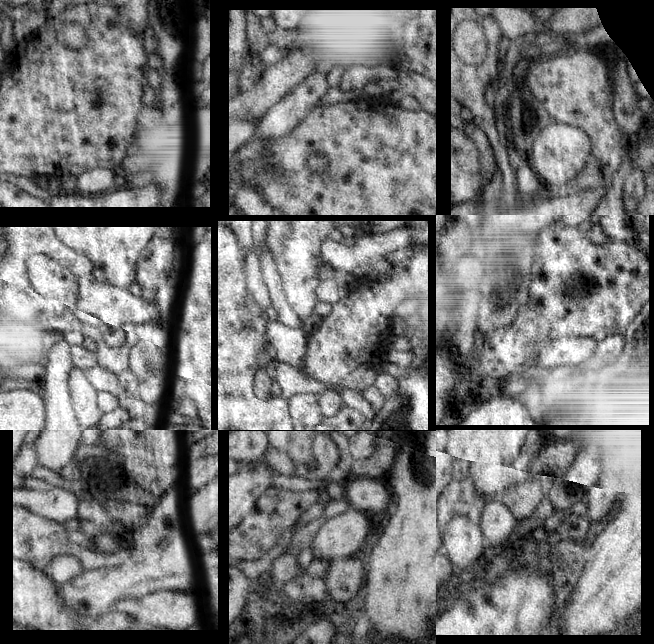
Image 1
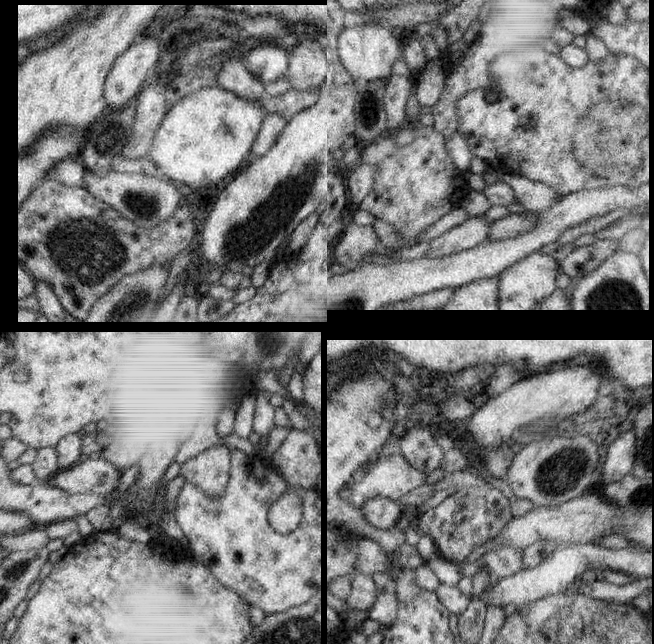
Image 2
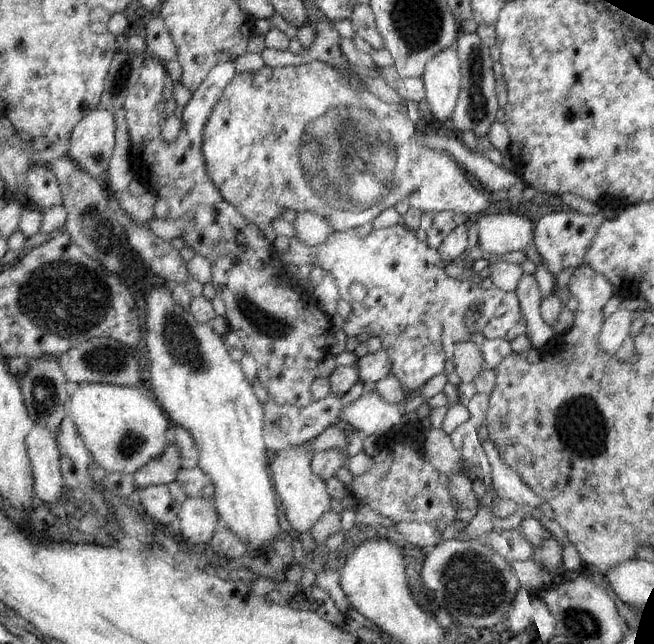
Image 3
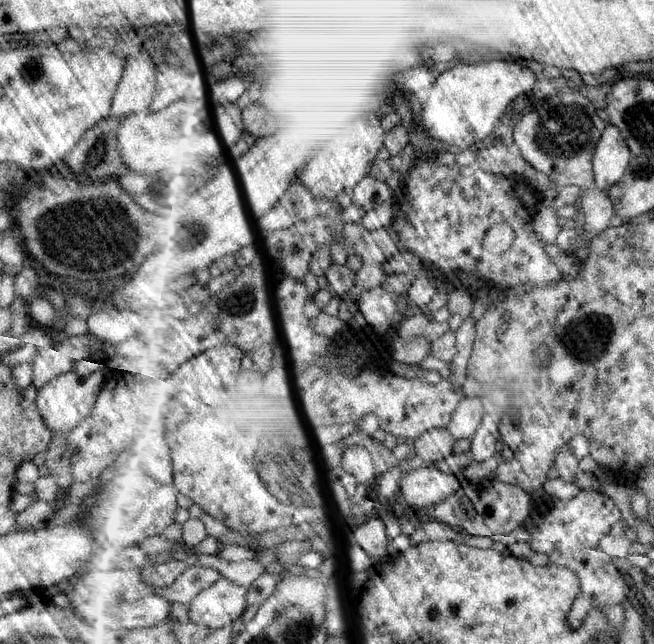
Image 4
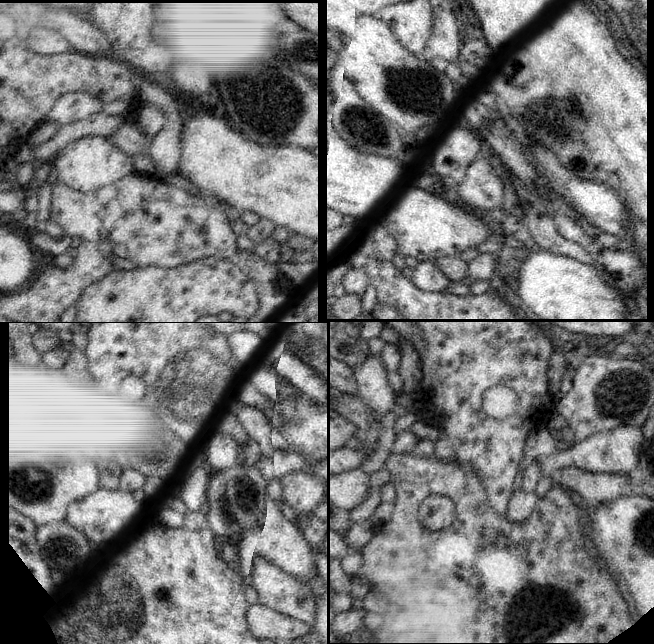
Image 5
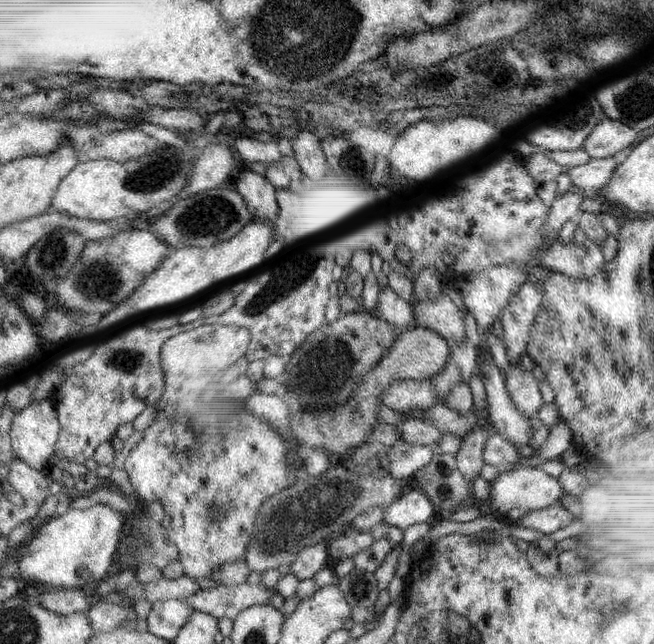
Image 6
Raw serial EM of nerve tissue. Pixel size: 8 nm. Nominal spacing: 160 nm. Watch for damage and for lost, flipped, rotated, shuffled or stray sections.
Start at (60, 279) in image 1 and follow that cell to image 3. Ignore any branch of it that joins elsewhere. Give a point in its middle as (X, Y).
(608, 448)

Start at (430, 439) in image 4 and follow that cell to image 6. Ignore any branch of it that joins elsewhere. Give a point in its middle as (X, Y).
(499, 452)

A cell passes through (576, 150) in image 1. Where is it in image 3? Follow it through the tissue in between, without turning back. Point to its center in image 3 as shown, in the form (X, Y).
(93, 143)

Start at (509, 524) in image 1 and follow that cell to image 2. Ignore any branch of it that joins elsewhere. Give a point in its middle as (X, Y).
(269, 62)

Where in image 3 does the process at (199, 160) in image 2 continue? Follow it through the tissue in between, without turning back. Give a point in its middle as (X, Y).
(123, 428)

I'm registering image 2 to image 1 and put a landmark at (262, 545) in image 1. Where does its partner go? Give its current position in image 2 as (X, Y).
(476, 497)

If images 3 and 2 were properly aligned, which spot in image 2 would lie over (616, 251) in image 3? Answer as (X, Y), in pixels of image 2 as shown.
(217, 509)

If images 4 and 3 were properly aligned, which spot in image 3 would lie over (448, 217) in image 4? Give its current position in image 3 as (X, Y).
(414, 458)

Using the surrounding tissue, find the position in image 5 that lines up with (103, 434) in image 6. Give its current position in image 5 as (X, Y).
(111, 233)

